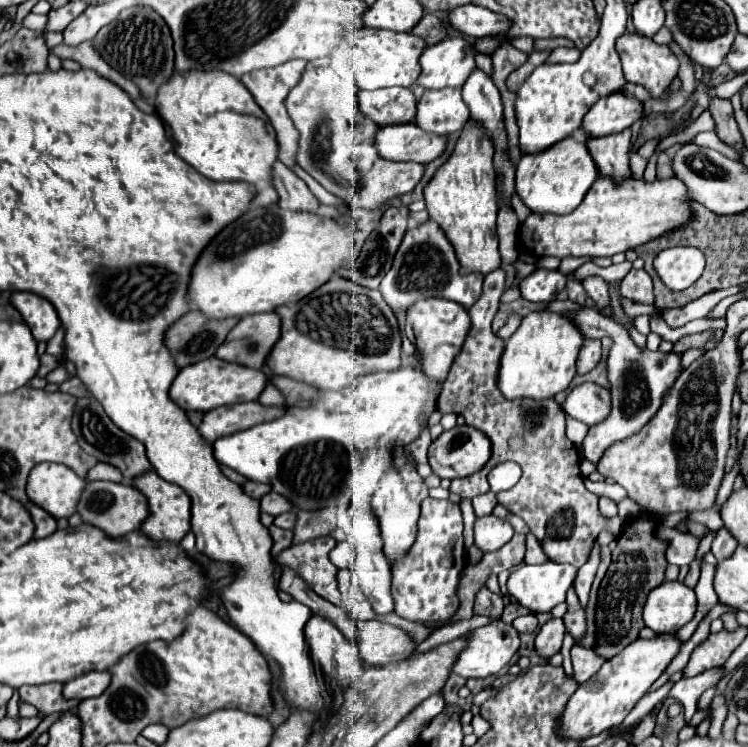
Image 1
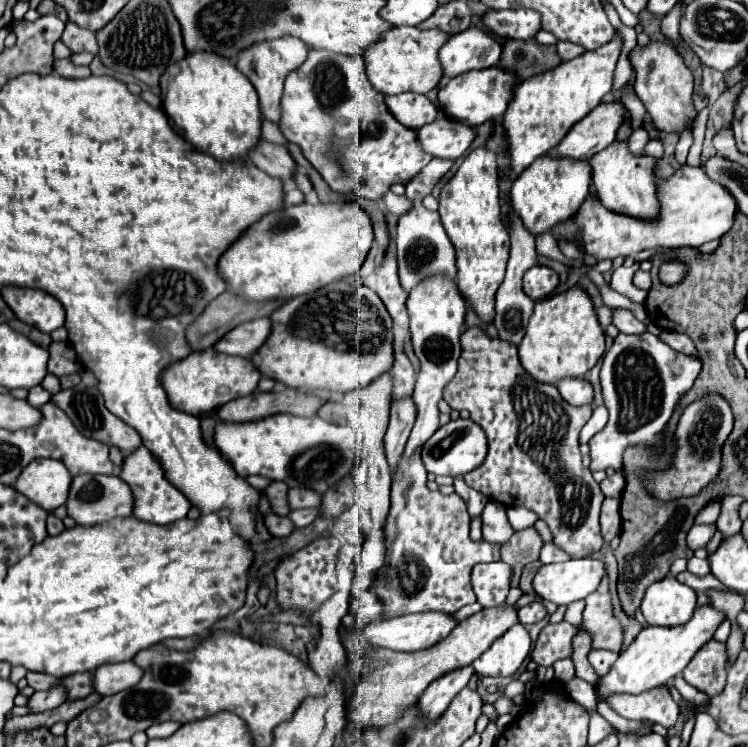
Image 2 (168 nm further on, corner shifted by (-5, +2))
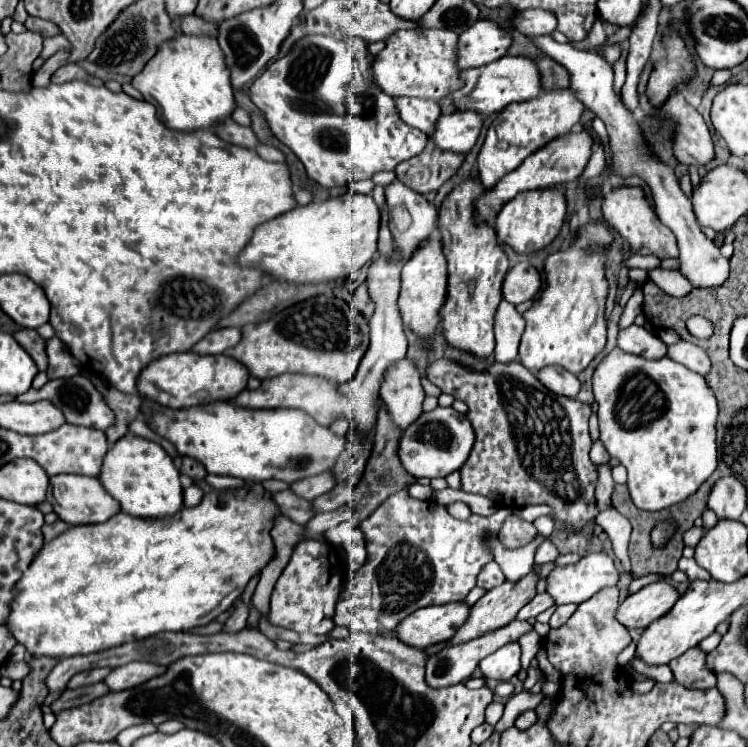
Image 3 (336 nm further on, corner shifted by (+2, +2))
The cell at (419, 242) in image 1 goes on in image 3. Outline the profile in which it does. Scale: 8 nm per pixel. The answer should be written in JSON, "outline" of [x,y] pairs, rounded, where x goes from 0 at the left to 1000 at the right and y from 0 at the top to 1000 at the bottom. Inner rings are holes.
{"outline":[[[528,240],[523,248],[515,250],[515,277],[520,282],[520,307],[525,320],[531,323],[531,331],[539,339],[539,349],[544,349],[557,328],[571,323],[571,317],[582,315],[584,309],[584,277],[574,272],[563,258],[547,253],[533,240]]]}

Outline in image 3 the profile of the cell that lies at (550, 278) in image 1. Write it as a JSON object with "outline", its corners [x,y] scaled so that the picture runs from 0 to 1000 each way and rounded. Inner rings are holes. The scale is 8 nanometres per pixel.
{"outline":[[[691,352],[680,360],[680,365],[672,373],[672,400],[694,408],[699,403],[707,403],[715,398],[715,392],[723,384],[723,371],[718,360],[707,352]]]}

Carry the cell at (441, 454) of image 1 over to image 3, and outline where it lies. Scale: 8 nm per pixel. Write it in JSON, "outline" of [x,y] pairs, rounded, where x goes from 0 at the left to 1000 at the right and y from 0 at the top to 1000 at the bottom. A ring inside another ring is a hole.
{"outline":[[[584,545],[574,553],[566,550],[563,558],[557,558],[557,564],[552,564],[552,569],[547,569],[547,574],[539,577],[531,609],[536,614],[539,628],[555,641],[563,639],[579,641],[614,631],[624,617],[632,593],[635,593],[635,580],[627,561],[611,553],[606,545]]]}

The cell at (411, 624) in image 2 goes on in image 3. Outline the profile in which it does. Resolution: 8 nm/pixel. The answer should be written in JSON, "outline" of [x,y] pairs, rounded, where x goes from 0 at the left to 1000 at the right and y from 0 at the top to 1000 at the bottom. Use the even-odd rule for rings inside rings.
{"outline":[[[611,805],[557,815],[533,834],[531,855],[566,869],[595,861],[619,837],[619,831],[624,831],[627,813],[630,810],[624,810],[622,805]]]}

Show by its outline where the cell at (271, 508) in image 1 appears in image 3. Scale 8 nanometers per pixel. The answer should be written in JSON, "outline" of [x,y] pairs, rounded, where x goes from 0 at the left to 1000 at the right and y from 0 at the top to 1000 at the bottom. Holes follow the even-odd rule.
{"outline":[[[440,631],[440,633],[424,636],[424,639],[413,639],[413,641],[408,641],[408,644],[394,644],[394,647],[389,649],[389,657],[397,660],[400,665],[405,665],[405,668],[418,671],[418,668],[426,665],[426,663],[440,660],[448,649],[451,649],[448,633]]]}

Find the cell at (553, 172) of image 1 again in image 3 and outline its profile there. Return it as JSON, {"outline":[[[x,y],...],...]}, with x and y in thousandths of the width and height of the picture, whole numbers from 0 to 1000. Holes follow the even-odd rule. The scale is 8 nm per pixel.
{"outline":[[[718,253],[718,256],[694,258],[664,288],[662,312],[664,312],[667,323],[678,325],[689,339],[694,339],[694,341],[715,339],[721,333],[729,333],[747,315],[755,285],[758,285],[758,269],[755,269],[753,256]]]}

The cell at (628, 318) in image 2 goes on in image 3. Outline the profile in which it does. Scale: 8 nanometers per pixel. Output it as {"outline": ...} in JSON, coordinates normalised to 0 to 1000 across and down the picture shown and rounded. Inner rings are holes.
{"outline":[[[844,435],[828,446],[828,459],[825,459],[836,473],[857,475],[862,481],[884,481],[892,475],[892,462],[876,448],[868,446],[862,438]]]}

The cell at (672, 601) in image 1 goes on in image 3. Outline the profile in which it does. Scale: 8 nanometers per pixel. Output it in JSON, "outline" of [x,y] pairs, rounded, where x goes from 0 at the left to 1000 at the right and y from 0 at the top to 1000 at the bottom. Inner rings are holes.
{"outline":[[[876,778],[852,794],[838,797],[836,805],[825,813],[822,829],[838,842],[862,842],[868,834],[889,823],[905,807],[905,802],[908,794],[894,778]]]}

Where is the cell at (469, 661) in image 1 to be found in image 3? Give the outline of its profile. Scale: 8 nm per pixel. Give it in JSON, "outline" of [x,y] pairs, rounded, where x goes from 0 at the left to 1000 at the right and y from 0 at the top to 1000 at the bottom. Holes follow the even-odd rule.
{"outline":[[[691,858],[678,861],[675,866],[664,869],[662,874],[643,882],[640,896],[651,909],[662,912],[680,912],[697,896],[697,866]]]}

